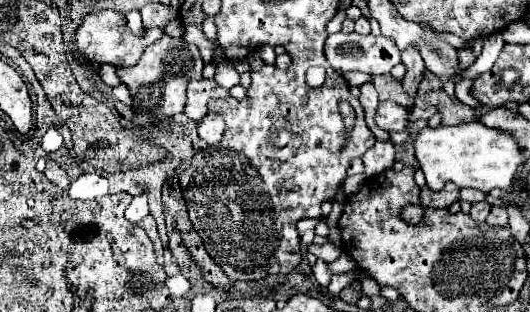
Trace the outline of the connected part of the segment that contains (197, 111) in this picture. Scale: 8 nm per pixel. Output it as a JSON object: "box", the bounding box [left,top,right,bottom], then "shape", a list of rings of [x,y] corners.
{"box":[183,79,229,123],"shape":[[[193,79],[187,85],[187,105],[183,113],[199,123],[207,115],[207,103],[213,97],[229,97],[229,91],[219,87],[215,79]]]}

